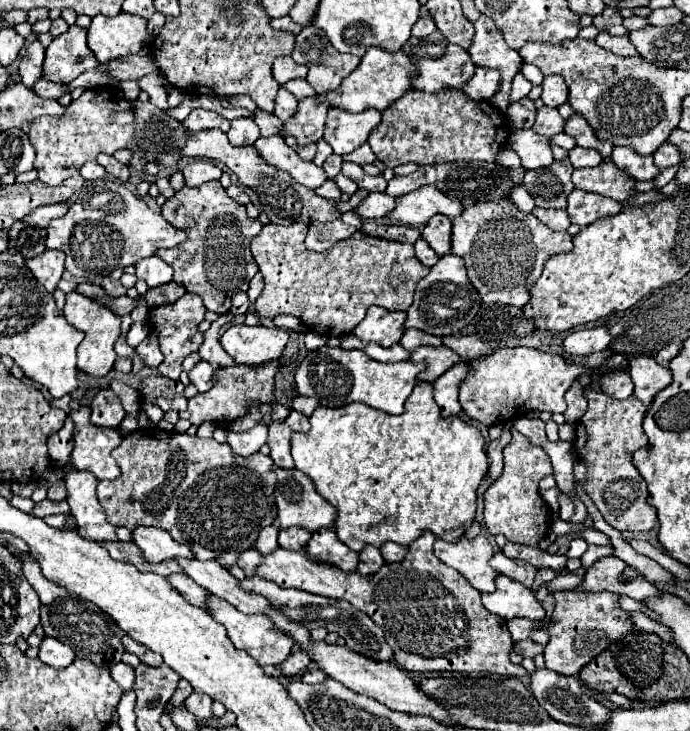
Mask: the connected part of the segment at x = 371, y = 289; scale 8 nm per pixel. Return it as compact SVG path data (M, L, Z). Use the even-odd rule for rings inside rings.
M301 222L293 226L267 224L251 240L253 258L265 278L265 288L255 302L261 318L293 314L311 332L327 338L345 336L365 318L369 306L407 310L417 282L429 272L415 258L413 246L405 242L389 242L355 232L327 252L313 252L303 244L305 234L307 226Z

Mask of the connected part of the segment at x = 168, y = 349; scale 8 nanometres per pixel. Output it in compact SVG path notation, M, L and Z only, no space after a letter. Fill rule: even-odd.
M189 292L185 296L181 296L175 304L163 304L161 308L153 308L149 312L149 326L151 326L151 330L159 332L159 346L165 356L165 360L157 366L159 374L163 374L171 380L179 380L179 374L183 372L185 356L191 352L197 352L197 348L203 342L203 334L197 328L197 324L201 320L205 320L205 306L199 300L199 296L193 296Z

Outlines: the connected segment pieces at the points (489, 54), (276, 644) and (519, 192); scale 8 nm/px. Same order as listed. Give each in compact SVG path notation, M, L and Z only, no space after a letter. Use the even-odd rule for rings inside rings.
M481 14L479 20L473 22L475 26L475 36L469 46L469 54L477 66L483 68L497 68L501 74L501 86L491 98L491 104L499 108L499 112L507 112L509 106L509 94L511 94L511 82L515 74L521 70L521 56L517 50L509 48L507 42L503 40L503 34L497 30L495 22Z
M209 594L207 596L207 608L209 616L217 622L221 622L227 630L227 636L231 638L233 646L239 648L239 650L245 650L259 666L267 666L267 664L273 664L273 666L279 666L293 650L293 638L285 632L281 632L275 622L263 614L263 612L257 612L257 614L245 614L245 612L239 612L235 606L231 606L229 602L221 600L219 596L213 596Z
M523 186L515 188L515 192L511 192L511 202L513 202L519 210L523 210L523 212L531 212L531 210L535 208L533 198L529 196L529 192L527 192Z

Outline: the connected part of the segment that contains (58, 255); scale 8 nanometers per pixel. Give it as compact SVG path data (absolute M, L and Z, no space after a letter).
M45 250L41 256L27 260L27 268L33 272L39 284L45 286L47 292L53 292L57 288L57 282L61 280L63 262L65 262L65 252Z

